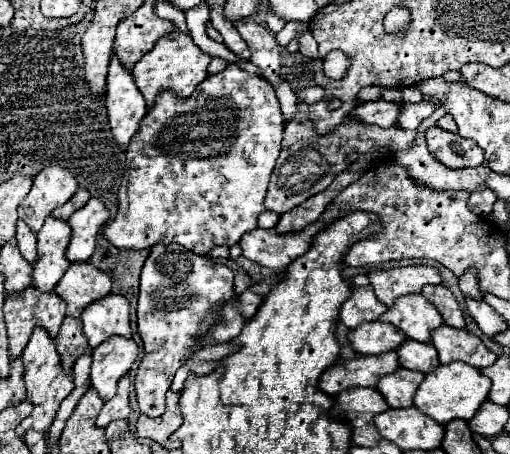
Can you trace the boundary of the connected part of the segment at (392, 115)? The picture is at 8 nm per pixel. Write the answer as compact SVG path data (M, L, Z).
M377 100L377 102L359 104L349 114L357 120L367 122L367 124L375 124L375 126L381 126L381 128L391 128L391 126L397 126L399 112L401 112L401 104L387 102L387 100Z

